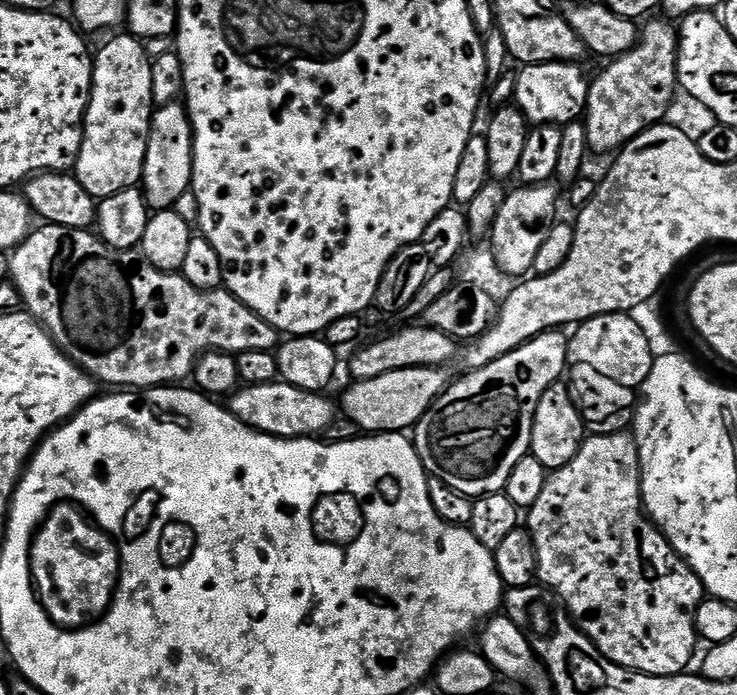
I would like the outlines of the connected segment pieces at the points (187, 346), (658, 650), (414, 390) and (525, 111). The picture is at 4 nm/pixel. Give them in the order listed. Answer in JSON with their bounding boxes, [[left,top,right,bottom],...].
[[10,223,280,390],[526,430,706,676],[342,368,450,434],[515,60,589,126]]

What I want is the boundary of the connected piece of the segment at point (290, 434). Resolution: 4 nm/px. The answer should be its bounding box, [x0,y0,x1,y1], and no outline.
[230,382,338,440]

